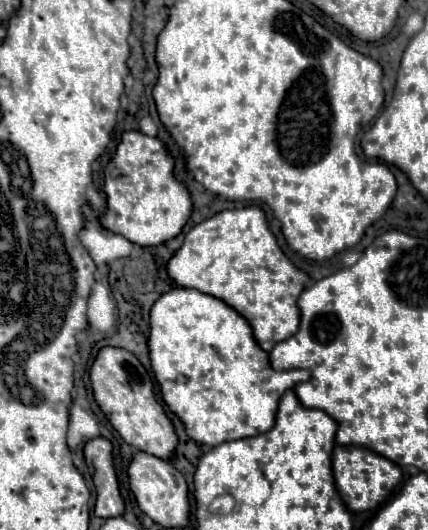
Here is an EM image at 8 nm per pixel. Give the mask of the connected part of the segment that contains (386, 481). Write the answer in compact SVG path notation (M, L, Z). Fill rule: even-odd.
M336 446L334 448L332 474L334 474L336 488L340 492L340 498L350 512L364 512L364 510L378 508L390 498L390 494L394 492L394 488L398 486L402 478L400 466L378 456L376 452L370 452L358 446Z

